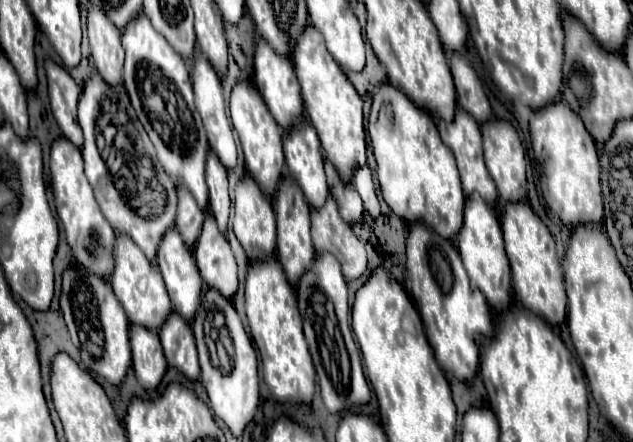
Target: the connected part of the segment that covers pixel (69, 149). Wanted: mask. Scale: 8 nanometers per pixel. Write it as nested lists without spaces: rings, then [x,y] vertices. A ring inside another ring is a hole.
[[[59,137],[55,139],[53,147],[51,147],[51,161],[49,161],[49,171],[51,171],[51,187],[53,187],[53,195],[55,195],[55,205],[57,205],[57,213],[63,221],[65,227],[65,235],[67,241],[73,249],[75,259],[87,267],[87,271],[95,273],[95,275],[103,275],[105,279],[111,277],[111,267],[113,267],[113,243],[115,243],[115,231],[113,227],[107,223],[107,219],[103,217],[93,189],[87,183],[87,177],[83,173],[83,155],[81,149],[75,147],[69,139]]]

